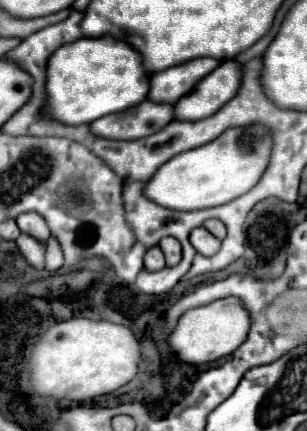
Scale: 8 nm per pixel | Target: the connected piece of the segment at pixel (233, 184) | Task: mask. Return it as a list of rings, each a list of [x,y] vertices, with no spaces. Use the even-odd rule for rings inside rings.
[[[263,123],[227,129],[215,141],[179,153],[169,163],[165,163],[155,173],[155,177],[147,181],[145,195],[151,201],[177,211],[195,211],[229,203],[259,183],[263,171],[267,169],[271,147],[273,137],[271,131],[263,127]]]

